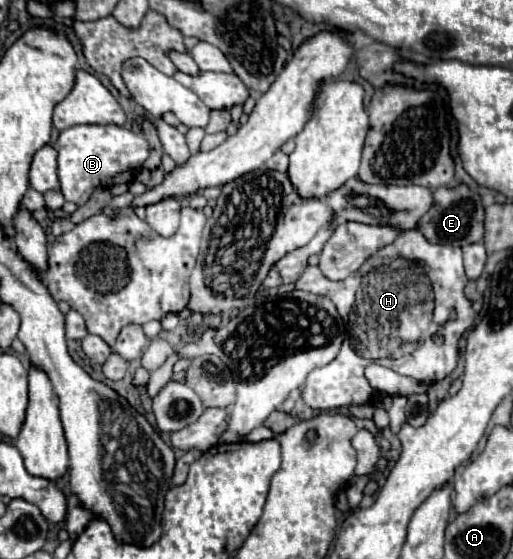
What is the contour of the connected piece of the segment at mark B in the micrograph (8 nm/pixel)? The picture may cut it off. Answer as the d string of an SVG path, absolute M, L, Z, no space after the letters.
M72 126L60 132L54 150L58 152L60 190L66 200L82 206L96 188L110 188L114 184L130 184L148 158L148 142L124 126Z

